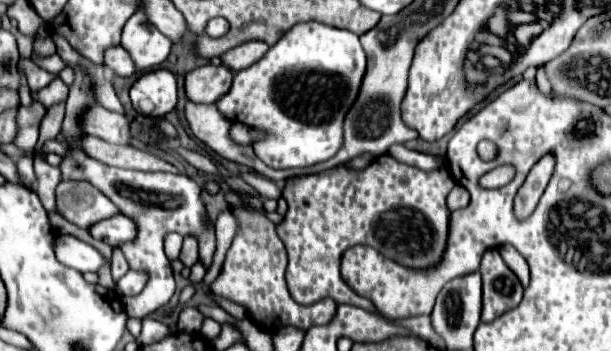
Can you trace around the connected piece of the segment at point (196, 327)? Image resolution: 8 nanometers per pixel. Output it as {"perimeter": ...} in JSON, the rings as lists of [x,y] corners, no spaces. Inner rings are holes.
{"perimeter":[[[184,308],[178,316],[178,330],[180,332],[200,332],[200,326],[204,322],[204,314],[198,312],[198,308]]]}

